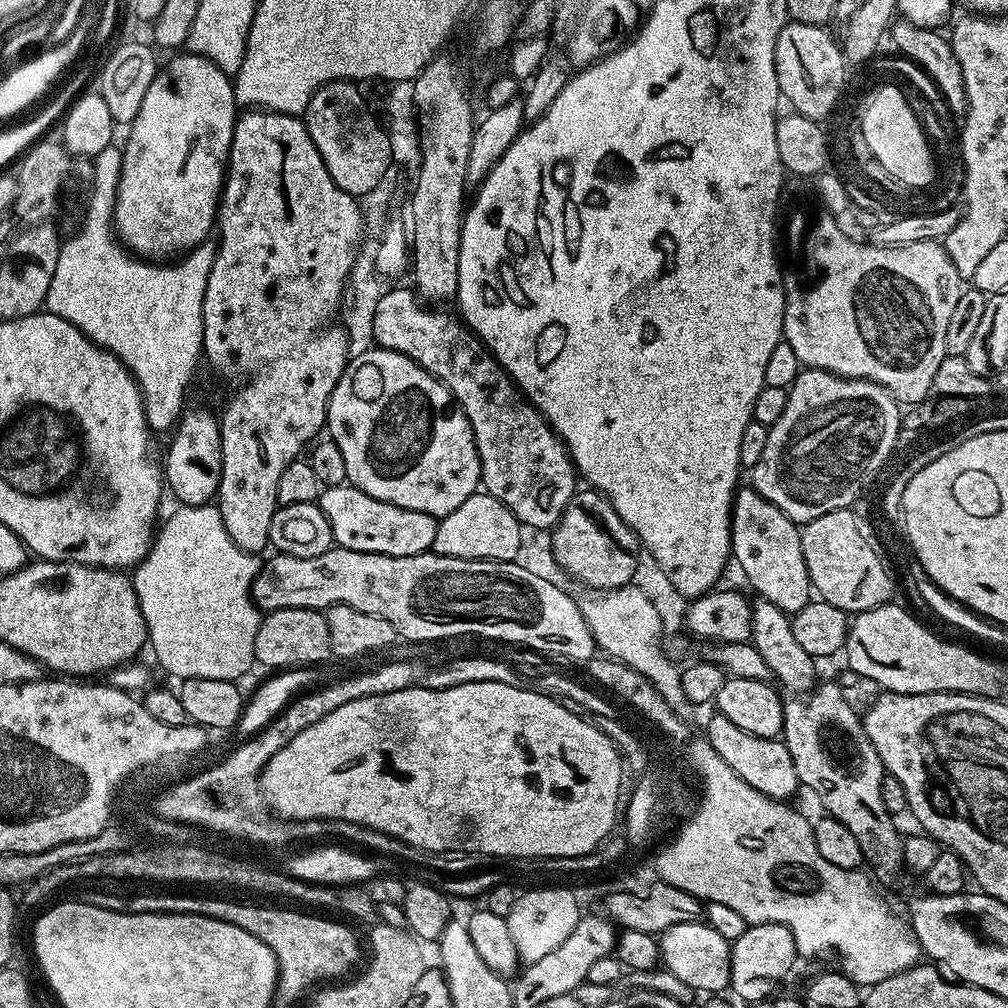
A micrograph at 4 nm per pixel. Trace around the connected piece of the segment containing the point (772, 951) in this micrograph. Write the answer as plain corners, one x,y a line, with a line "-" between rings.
753,924
745,930
742,938
731,941
730,947
732,950
730,992
733,992
738,999
745,1000
748,1006
755,1006
759,1000
769,999
777,991
776,983
791,970
792,963
798,960
794,934
790,934
790,930
781,924

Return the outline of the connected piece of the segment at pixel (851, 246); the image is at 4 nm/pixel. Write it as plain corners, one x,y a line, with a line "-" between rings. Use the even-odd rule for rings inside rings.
821,211
813,219
808,234
802,245
802,257
804,264
808,267
808,281
801,288
789,287
784,293
784,334
782,337
785,345
792,347
792,352
801,360
804,368
821,368
823,372
832,372
835,376
844,376
848,380
872,380
880,384
887,392
892,394
897,402
904,406
919,403
920,400
929,399
934,382
934,373
938,366
942,366
947,350
946,332
950,321
950,314
957,305
962,291
962,278
950,262
950,254
946,254
943,243
938,240
923,240
922,242
910,242
910,246
890,246
889,244
873,244
865,242
859,244
851,240
846,233
840,229
840,224
831,212

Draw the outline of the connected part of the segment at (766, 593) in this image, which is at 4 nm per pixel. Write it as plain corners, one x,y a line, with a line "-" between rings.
744,487
737,491
732,500
731,559
744,571
749,586
757,592
755,595
759,599
774,602
774,606
778,606
778,610
794,614
798,610
802,610
802,606
806,606
814,596
814,589
806,570
806,558
802,558
800,528
790,518
786,518
786,514
782,514
782,510
778,510
778,506
774,506
766,498
762,498
762,494
758,494
755,488

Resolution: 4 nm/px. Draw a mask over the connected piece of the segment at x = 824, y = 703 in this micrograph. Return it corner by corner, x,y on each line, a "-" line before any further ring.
820,682
807,698
784,700
782,739
794,758
801,785
824,803
827,815
842,822
858,838
867,867
876,871
875,879
881,885
894,883
906,868
904,840
896,829
897,821
882,806
884,763
866,734
861,713
852,709
838,685

